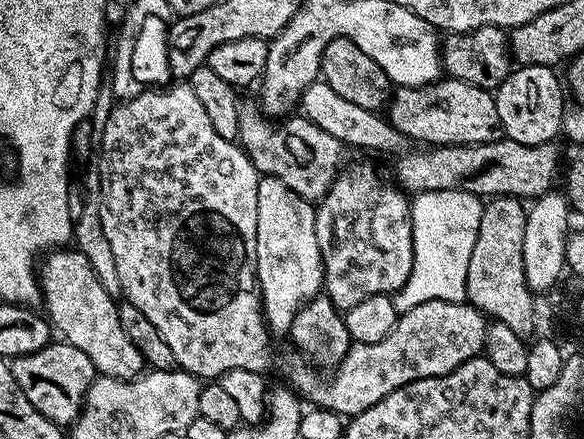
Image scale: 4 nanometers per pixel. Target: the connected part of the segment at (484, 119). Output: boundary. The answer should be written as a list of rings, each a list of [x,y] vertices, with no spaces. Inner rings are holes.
[[[441,78],[420,88],[397,87],[386,105],[386,119],[409,141],[421,140],[424,146],[485,144],[502,132],[495,95],[470,80]]]

